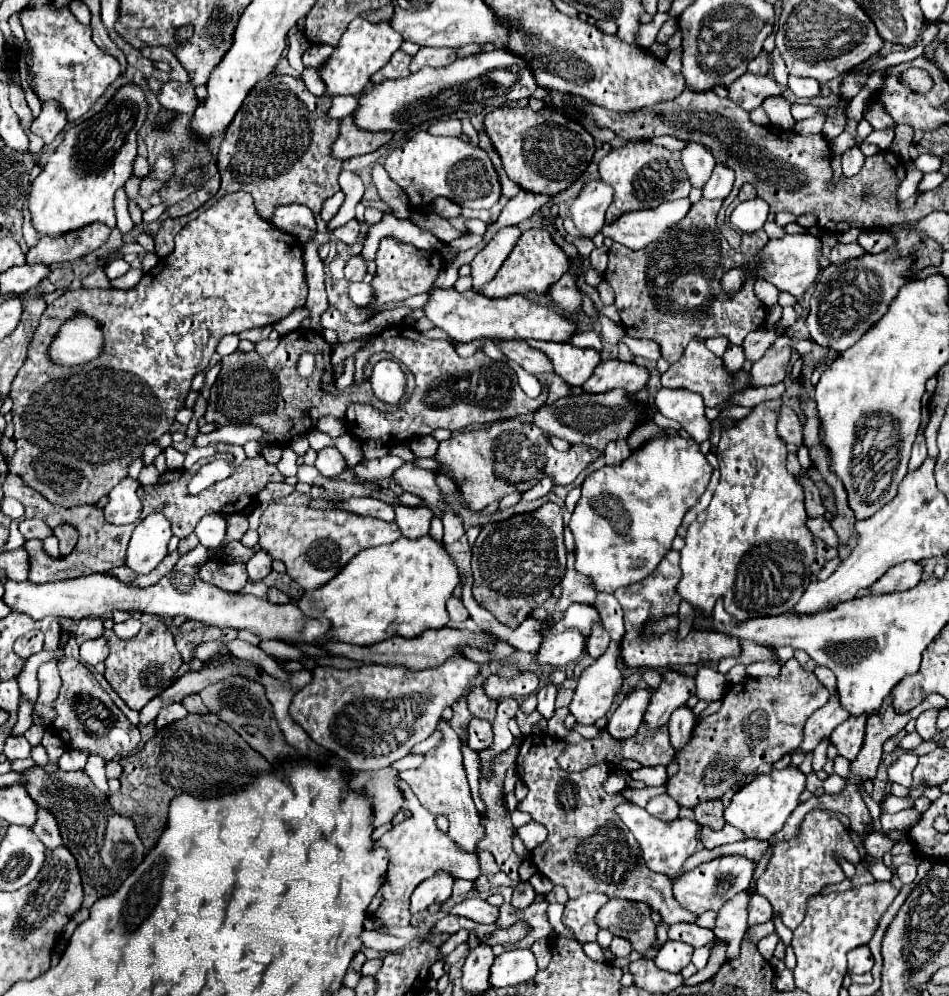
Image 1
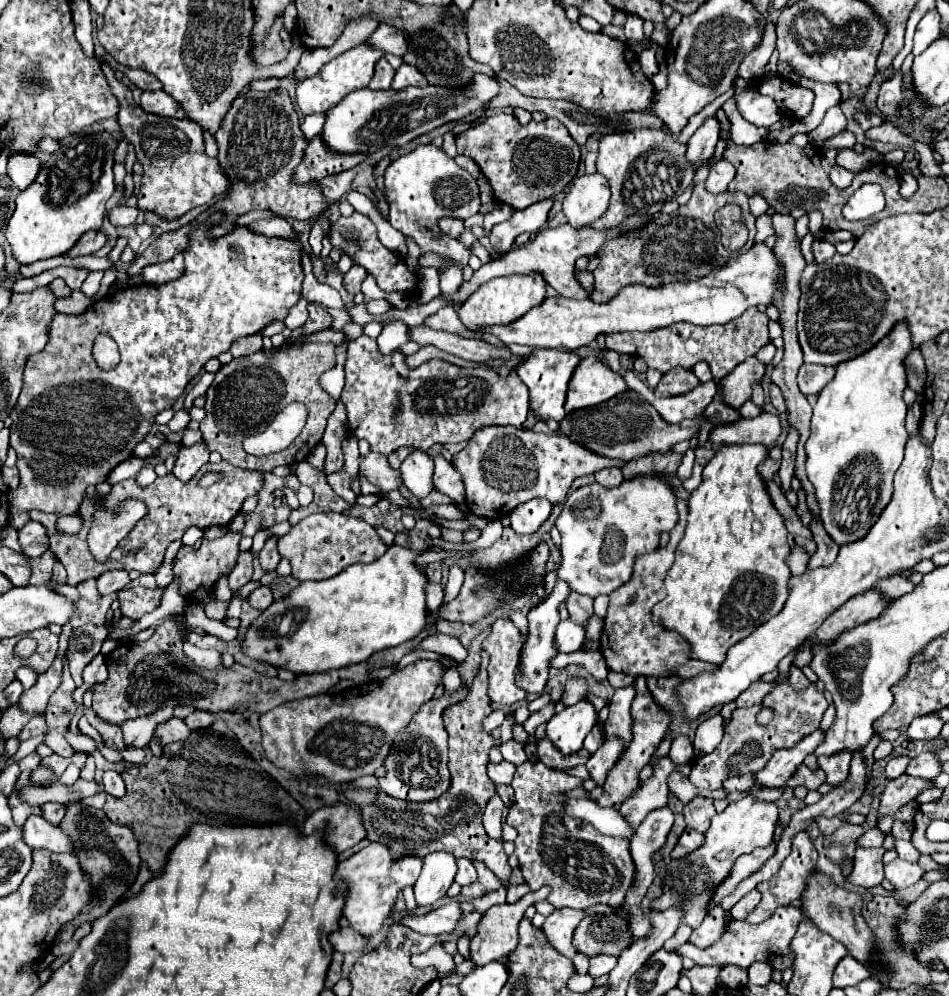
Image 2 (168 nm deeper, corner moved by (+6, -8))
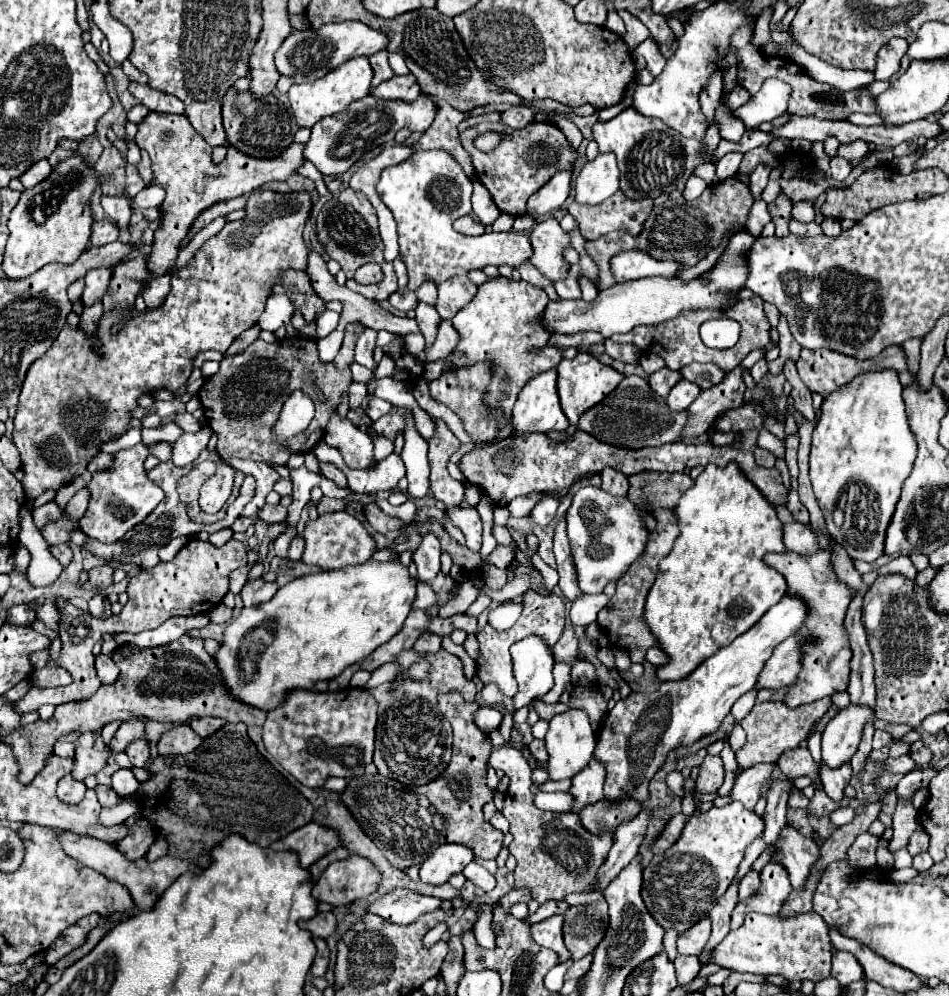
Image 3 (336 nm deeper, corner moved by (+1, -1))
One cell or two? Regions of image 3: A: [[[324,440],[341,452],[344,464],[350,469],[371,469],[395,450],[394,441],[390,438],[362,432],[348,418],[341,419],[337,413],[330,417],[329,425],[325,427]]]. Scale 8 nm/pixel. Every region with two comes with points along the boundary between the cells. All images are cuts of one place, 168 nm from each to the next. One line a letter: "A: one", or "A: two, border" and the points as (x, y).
A: two, border (371, 434), (373, 454), (377, 461)

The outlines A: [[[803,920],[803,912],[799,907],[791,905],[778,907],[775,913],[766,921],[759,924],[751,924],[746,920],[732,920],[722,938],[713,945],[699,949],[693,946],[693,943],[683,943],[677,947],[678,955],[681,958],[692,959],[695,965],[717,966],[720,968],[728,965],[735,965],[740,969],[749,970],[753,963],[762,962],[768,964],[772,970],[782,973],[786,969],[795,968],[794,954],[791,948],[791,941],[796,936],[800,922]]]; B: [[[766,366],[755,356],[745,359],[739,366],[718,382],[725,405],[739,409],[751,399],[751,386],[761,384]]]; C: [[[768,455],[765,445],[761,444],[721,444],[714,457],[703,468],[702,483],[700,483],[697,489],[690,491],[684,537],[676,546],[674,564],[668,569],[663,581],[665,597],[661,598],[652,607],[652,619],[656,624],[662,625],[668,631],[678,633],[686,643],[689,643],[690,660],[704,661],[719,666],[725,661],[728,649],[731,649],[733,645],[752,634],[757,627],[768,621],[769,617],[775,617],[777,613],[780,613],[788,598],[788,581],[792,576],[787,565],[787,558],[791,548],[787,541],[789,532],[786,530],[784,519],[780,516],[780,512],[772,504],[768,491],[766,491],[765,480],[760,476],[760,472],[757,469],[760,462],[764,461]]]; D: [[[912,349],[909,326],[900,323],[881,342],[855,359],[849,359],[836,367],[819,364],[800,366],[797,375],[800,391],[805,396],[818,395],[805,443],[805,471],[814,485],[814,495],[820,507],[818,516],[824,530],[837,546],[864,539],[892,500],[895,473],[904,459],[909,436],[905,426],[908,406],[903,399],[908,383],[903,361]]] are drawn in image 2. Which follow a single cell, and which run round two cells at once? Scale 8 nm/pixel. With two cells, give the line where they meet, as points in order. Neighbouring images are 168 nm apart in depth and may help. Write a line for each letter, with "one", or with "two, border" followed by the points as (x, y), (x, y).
A: one
B: one
C: one
D: two, border (836, 367), (835, 374), (818, 395)

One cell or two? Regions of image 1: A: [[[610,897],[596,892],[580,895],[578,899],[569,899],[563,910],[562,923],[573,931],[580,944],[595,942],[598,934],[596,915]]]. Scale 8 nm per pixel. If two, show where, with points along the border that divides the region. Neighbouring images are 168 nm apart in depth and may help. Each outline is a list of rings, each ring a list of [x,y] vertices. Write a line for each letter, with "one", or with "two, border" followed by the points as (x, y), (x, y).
A: one

